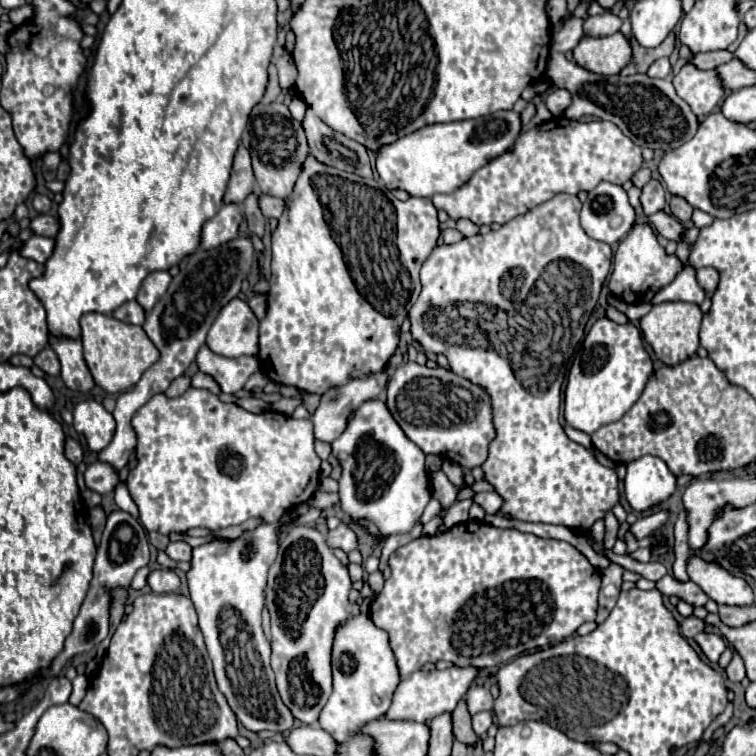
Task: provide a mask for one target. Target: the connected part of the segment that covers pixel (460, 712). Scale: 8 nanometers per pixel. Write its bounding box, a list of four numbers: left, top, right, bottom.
[451,700,479,746]

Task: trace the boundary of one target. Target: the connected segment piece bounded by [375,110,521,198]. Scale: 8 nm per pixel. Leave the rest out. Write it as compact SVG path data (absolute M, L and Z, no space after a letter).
M501 110L475 120L431 124L399 138L393 144L381 146L377 150L375 168L389 190L405 190L411 196L431 198L439 192L453 192L465 184L477 168L485 166L489 160L513 146L519 130L521 120L513 110Z

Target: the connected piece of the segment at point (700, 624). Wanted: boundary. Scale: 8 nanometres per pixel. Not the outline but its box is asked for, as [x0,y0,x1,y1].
[681,616,705,638]

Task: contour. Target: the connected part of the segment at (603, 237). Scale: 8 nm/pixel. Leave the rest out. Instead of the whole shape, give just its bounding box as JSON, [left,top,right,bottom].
[581,182,635,244]

